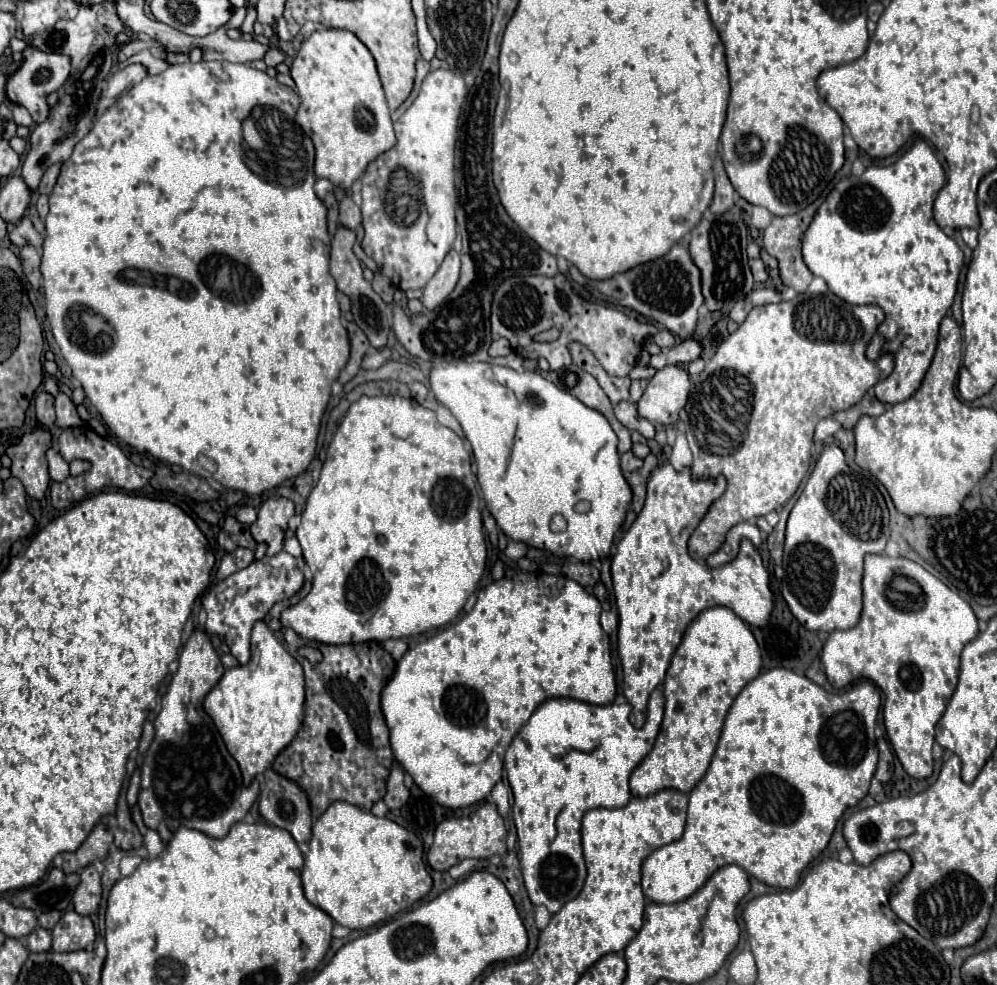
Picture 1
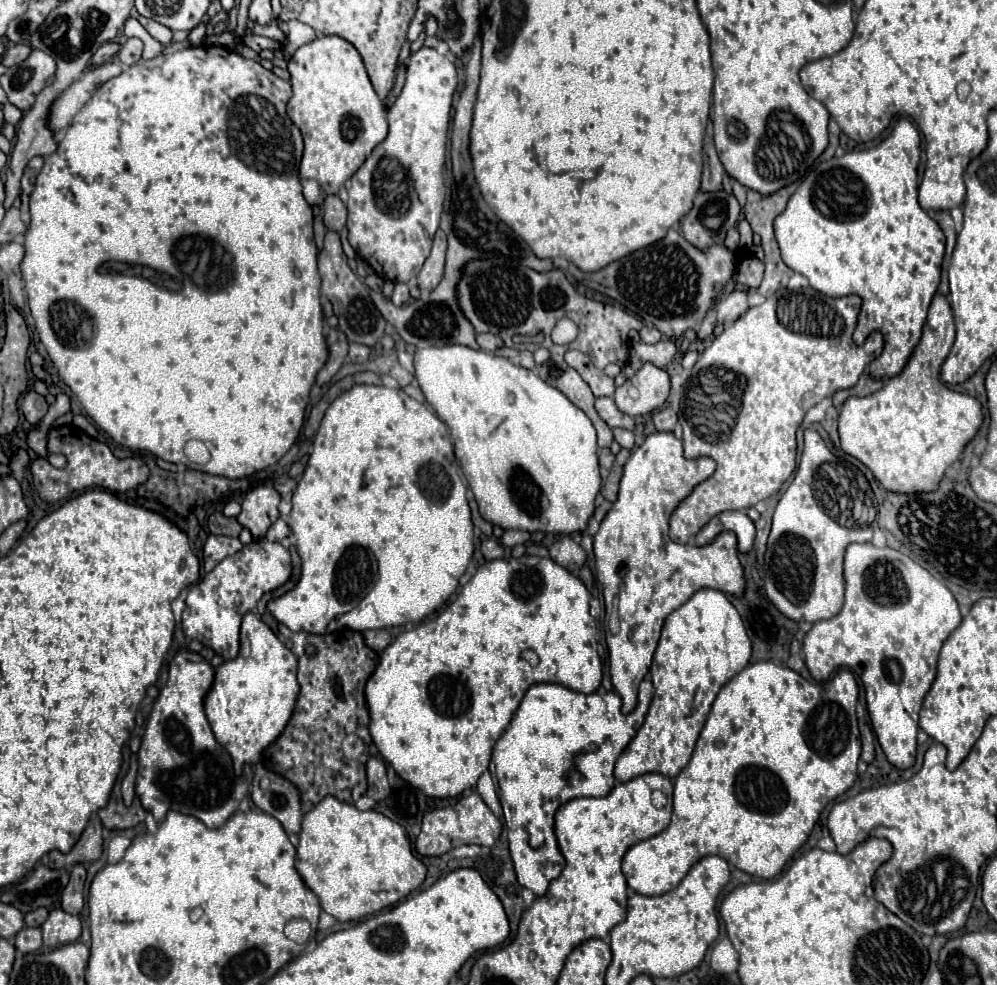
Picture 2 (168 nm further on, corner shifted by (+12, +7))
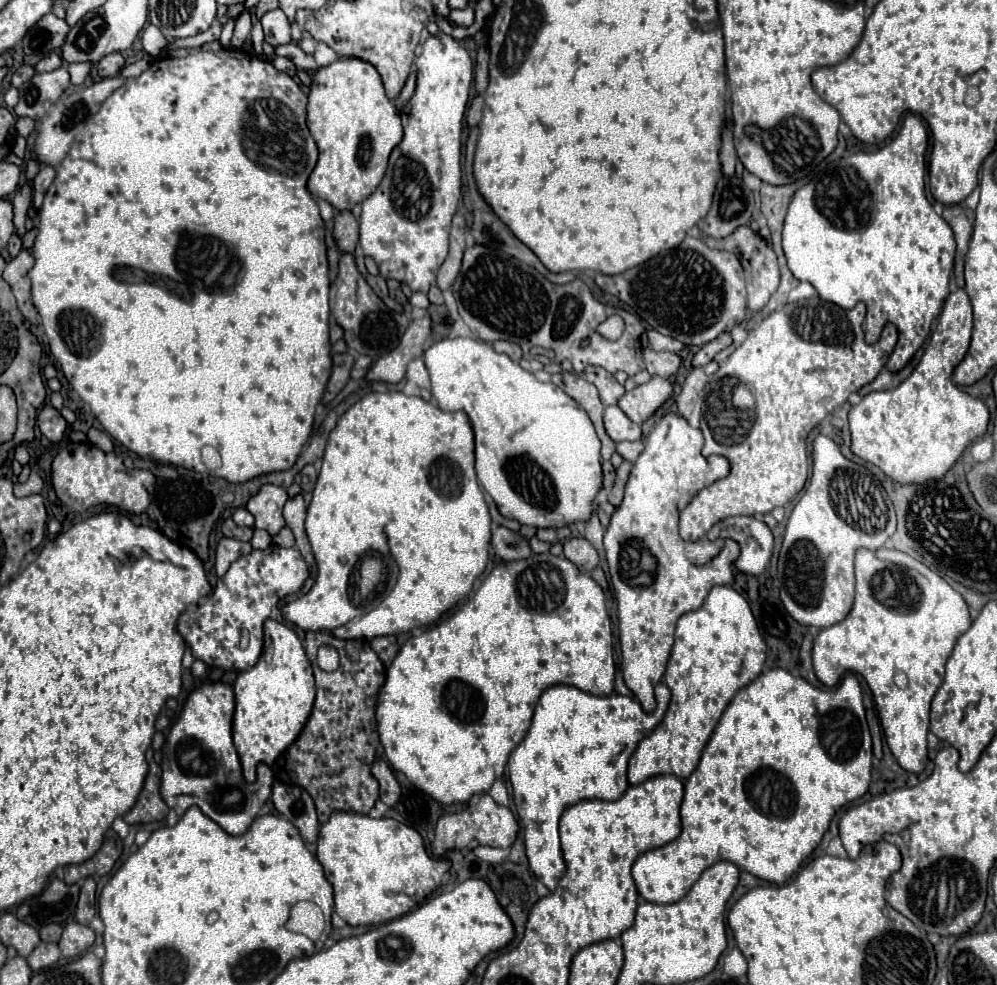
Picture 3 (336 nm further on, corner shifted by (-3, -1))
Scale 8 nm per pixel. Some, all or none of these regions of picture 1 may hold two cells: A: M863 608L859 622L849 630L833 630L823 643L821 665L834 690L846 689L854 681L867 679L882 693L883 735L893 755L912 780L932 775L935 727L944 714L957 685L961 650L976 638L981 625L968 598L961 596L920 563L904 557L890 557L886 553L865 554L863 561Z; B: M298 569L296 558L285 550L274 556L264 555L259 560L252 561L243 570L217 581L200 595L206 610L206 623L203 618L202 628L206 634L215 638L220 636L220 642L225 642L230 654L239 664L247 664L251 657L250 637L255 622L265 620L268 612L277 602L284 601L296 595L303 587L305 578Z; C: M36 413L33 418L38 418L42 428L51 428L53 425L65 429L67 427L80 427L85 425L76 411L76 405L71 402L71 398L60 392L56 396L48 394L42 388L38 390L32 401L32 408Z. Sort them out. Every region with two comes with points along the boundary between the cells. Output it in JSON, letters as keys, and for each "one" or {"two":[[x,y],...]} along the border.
{"A":"one","B":"one","C":{"two":[[55,396],[54,410],[55,424]]}}

